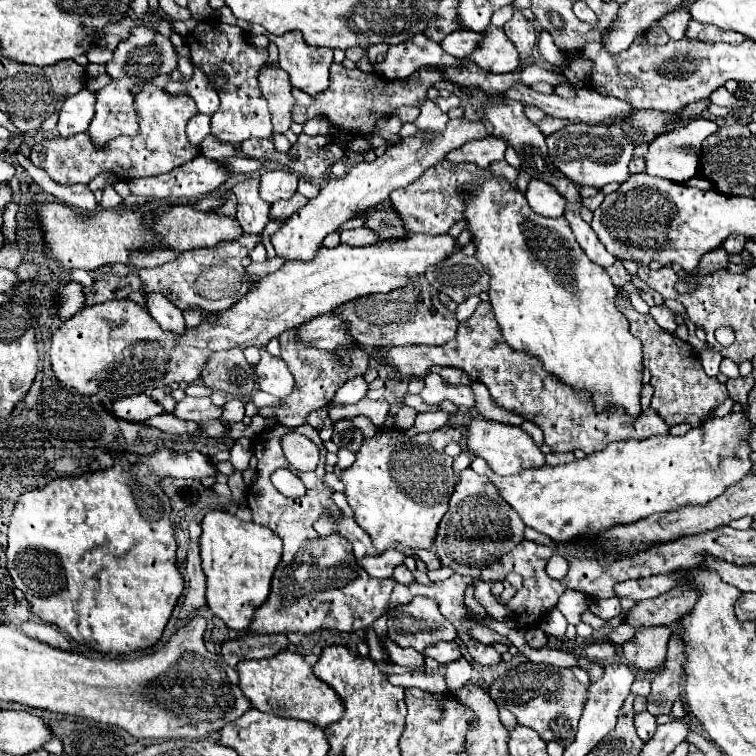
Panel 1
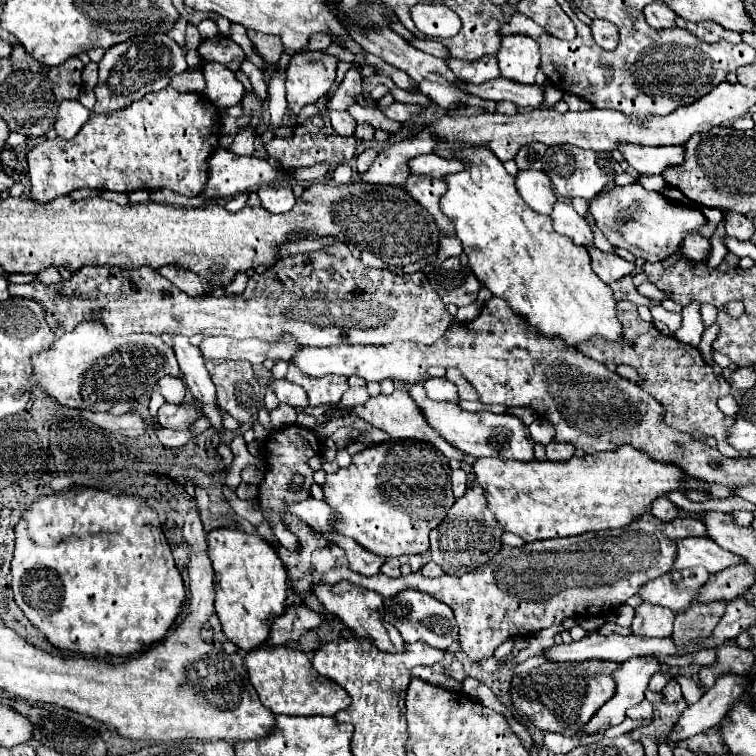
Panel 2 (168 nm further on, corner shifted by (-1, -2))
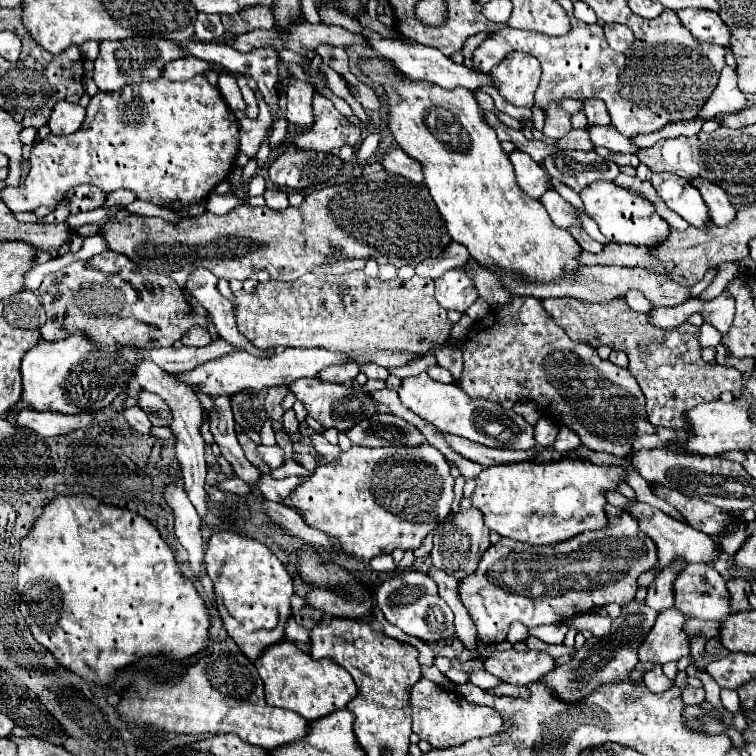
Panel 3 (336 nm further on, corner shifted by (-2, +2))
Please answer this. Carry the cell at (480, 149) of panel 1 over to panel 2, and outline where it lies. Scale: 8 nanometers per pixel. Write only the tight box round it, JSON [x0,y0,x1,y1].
[408,154,464,178]

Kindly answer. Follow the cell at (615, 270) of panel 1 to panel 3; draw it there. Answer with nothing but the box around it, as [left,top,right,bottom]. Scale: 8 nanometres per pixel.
[569,228,603,254]

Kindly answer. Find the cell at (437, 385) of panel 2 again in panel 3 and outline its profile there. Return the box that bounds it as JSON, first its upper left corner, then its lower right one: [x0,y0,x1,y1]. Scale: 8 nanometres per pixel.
[427,366,455,382]

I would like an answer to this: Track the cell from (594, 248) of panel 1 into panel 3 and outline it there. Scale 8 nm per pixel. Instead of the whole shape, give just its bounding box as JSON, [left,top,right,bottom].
[541,190,581,230]

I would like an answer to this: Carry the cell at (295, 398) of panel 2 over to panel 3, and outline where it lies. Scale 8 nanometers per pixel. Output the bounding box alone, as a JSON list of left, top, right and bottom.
[289,378,377,432]

